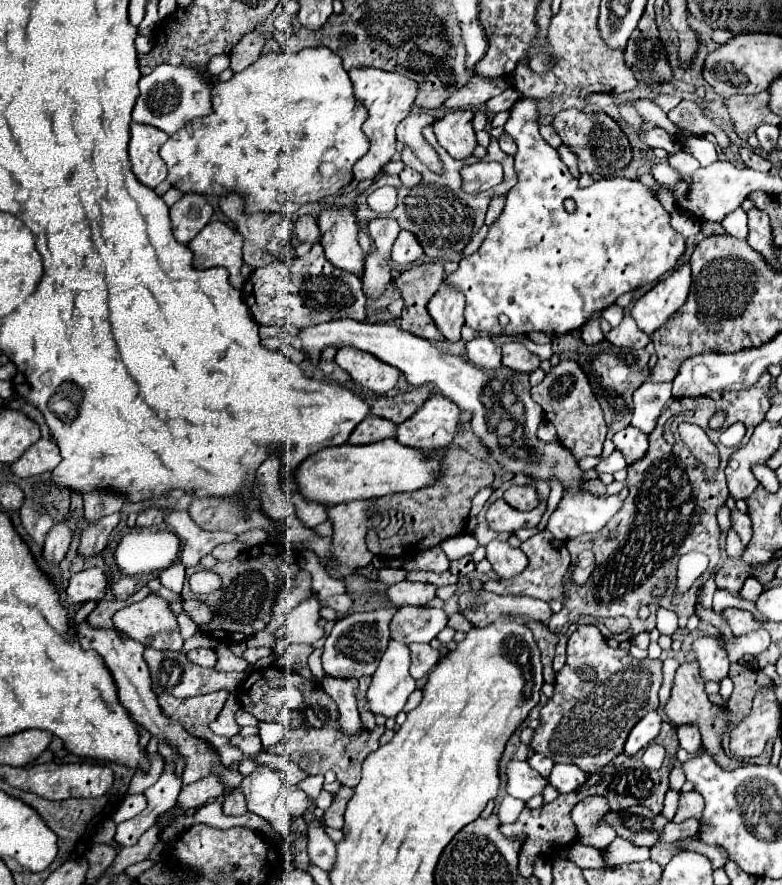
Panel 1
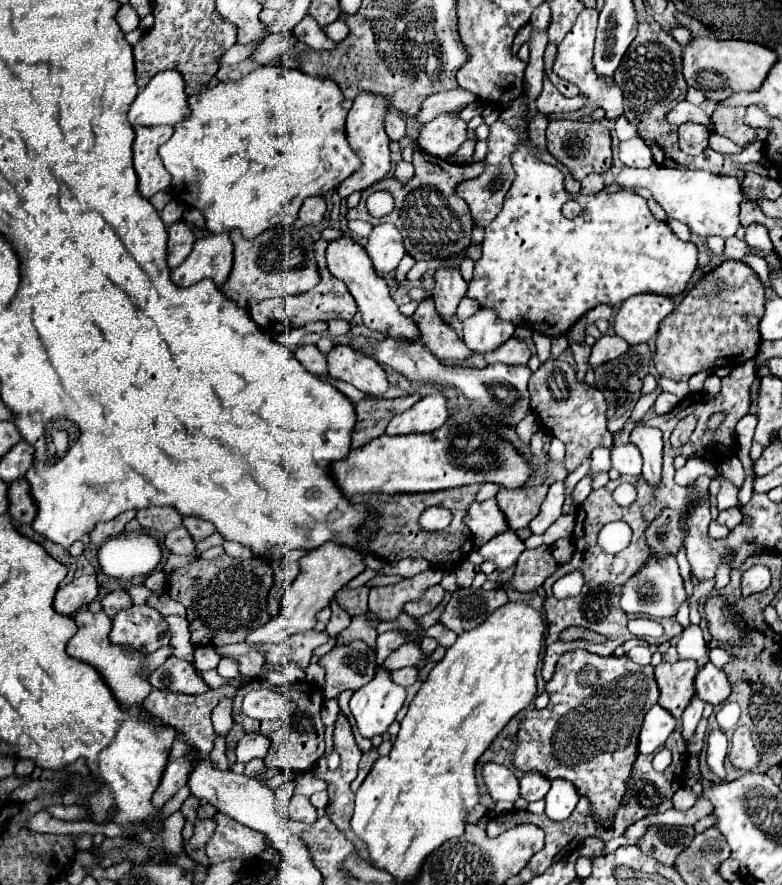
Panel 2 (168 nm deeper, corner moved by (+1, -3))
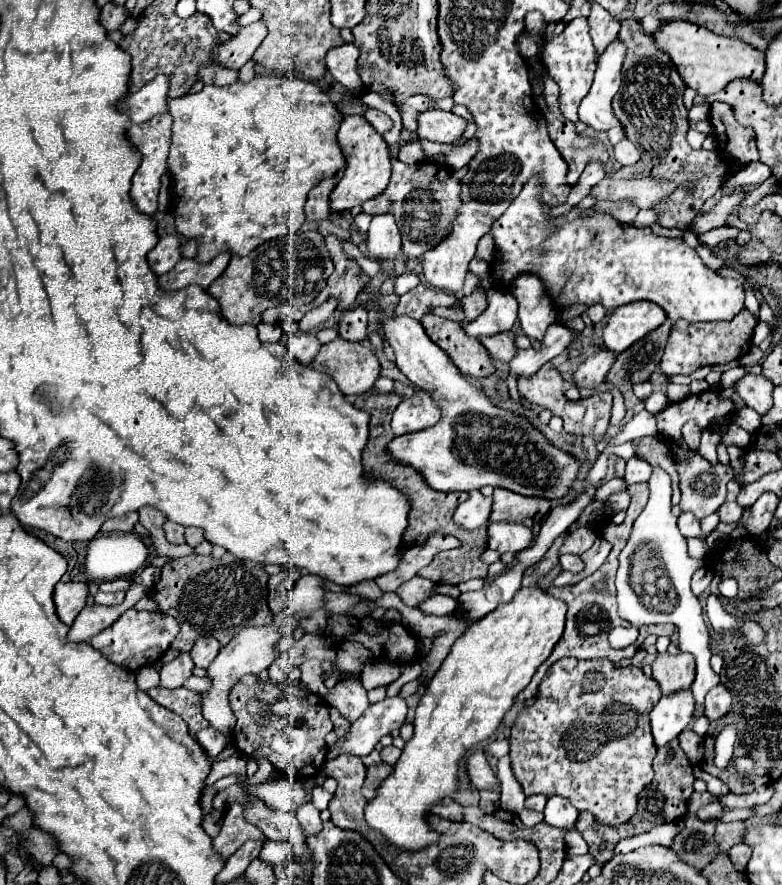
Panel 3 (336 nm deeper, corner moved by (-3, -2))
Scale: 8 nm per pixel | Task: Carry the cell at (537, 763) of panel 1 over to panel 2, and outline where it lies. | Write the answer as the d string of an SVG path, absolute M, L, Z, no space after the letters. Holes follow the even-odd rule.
M528 771L520 779L520 791L526 801L538 801L546 797L548 789L550 789L550 779L544 779L544 775L538 771Z

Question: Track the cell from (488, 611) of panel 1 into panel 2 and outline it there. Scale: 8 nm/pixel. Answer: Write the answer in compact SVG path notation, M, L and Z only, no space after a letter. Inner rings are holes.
M472 587L456 589L440 617L440 623L444 623L456 633L464 633L484 623L492 611L506 603L510 603L510 599L504 589L482 593L478 593L478 589Z

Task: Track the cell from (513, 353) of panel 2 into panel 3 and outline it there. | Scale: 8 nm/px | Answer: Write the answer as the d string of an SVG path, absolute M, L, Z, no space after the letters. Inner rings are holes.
M506 330L506 332L494 334L494 336L482 336L480 342L490 352L492 360L496 360L496 362L510 362L514 358L514 354L516 354L514 336L516 334L512 330Z

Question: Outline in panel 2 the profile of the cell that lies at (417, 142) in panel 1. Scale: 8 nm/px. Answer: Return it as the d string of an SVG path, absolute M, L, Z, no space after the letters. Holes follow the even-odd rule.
M390 111L388 119L386 119L386 133L392 141L402 141L406 135L406 121L402 117L400 111Z

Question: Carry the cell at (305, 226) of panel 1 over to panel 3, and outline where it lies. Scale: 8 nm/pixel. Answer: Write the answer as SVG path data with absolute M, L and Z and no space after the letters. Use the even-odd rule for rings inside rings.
M330 176L330 178L320 180L320 182L308 192L308 200L306 200L306 208L304 208L306 220L310 220L310 222L320 222L320 220L326 220L326 218L330 216L328 196L330 196L330 192L334 190L334 186L336 186L336 176Z

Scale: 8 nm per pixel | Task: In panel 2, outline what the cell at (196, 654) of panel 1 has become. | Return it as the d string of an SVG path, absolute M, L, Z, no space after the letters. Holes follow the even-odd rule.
M200 647L194 651L194 667L200 673L218 667L218 661L220 661L220 655L214 651L214 647Z

